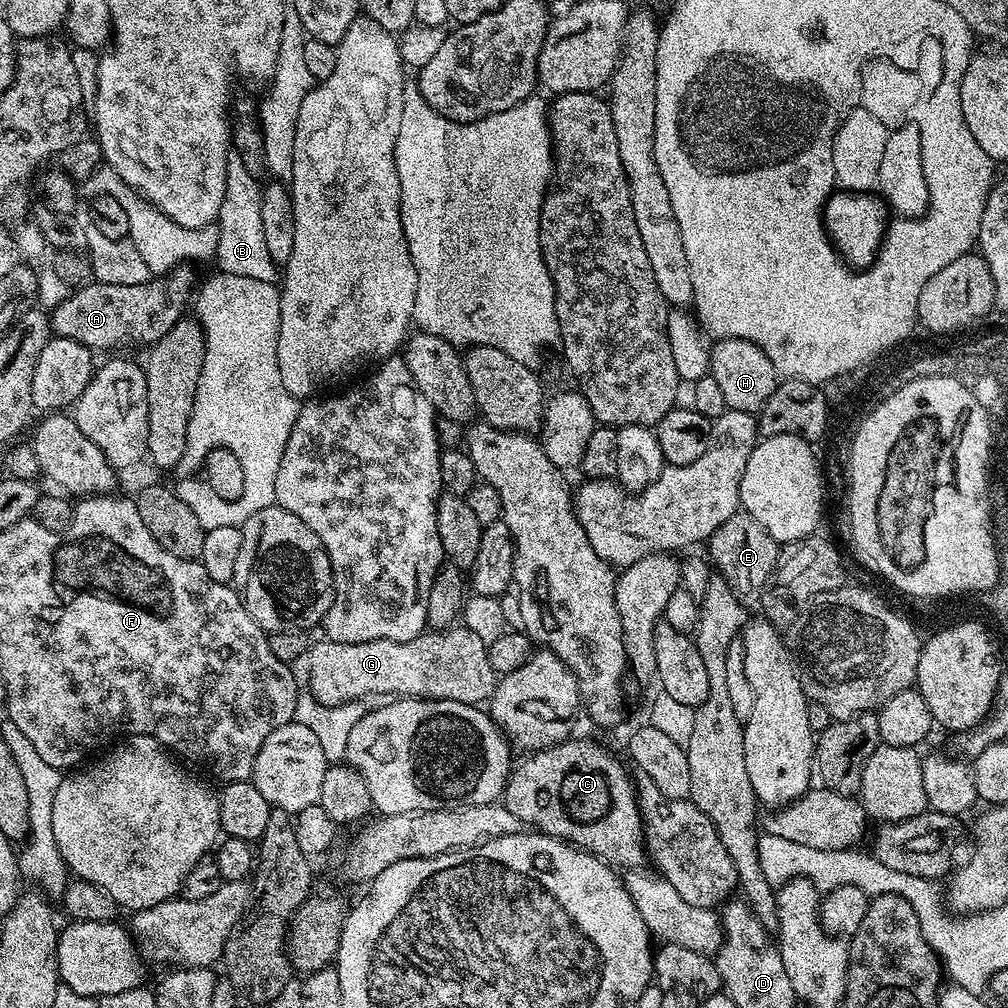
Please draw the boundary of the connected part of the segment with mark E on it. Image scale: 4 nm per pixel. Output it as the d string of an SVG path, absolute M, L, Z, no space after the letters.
M737 510L706 542L707 555L715 571L724 577L732 587L732 593L745 602L756 602L768 584L768 579L776 571L776 561L780 559L781 545L773 538L749 512Z

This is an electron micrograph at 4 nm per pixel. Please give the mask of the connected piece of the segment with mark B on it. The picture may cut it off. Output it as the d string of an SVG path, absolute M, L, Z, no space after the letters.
M236 153L228 155L226 188L216 219L218 246L215 261L220 272L236 277L254 278L256 281L277 283L280 278L278 265L273 262L270 250L263 239L261 212L261 183L252 177Z

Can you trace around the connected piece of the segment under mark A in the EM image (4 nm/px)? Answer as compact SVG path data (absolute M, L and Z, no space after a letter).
M177 266L167 273L166 278L151 278L142 285L108 285L89 282L75 290L69 291L68 297L50 312L50 328L55 335L65 336L74 342L82 342L86 347L116 348L119 344L128 344L133 340L136 344L151 346L162 338L179 320L182 319L184 307L189 307L198 288L198 279L192 266Z

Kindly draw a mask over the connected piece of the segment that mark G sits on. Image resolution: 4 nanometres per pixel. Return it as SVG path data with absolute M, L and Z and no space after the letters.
M453 626L443 630L425 630L419 636L410 638L406 642L394 642L393 640L375 640L374 642L334 642L327 638L320 638L320 641L313 643L308 649L306 657L306 665L308 664L308 684L307 691L318 702L323 704L345 704L351 700L363 701L364 696L384 696L380 698L419 698L422 700L453 700L454 702L462 702L463 704L483 705L491 697L492 691L496 689L498 672L492 669L492 660L488 657L490 652L489 645L484 644L477 634L471 632L465 626Z

